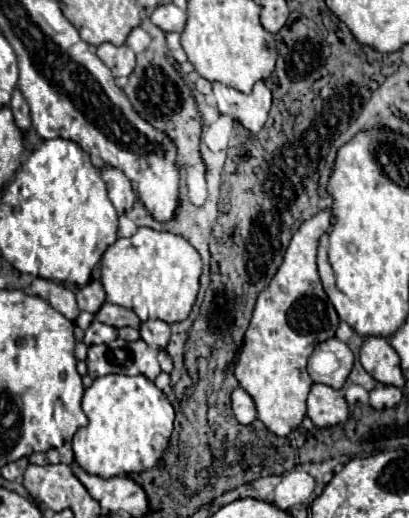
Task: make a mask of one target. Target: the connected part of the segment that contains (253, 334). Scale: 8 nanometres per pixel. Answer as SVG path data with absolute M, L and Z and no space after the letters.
M332 208L320 210L292 236L282 266L268 288L258 294L250 326L236 358L234 372L240 386L252 396L258 418L268 432L276 436L288 436L302 424L306 416L306 396L314 384L306 372L306 362L312 350L332 338L340 324L316 270L316 246L330 226L330 212Z

